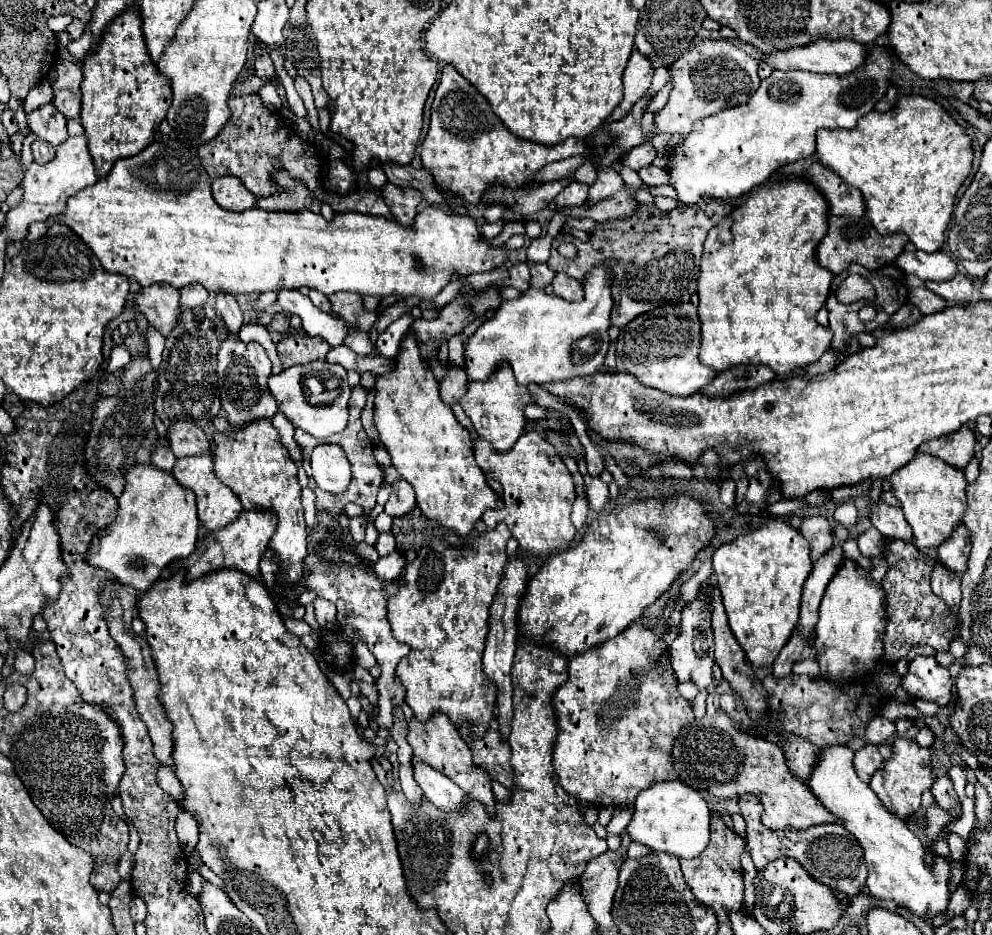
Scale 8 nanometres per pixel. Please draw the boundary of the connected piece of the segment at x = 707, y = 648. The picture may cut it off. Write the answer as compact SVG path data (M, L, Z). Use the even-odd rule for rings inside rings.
M698 596L690 602L682 612L682 626L678 638L670 644L670 664L678 682L694 682L700 692L712 684L712 666L714 666L714 642L712 642L712 626L710 626L710 610L706 606L706 598Z

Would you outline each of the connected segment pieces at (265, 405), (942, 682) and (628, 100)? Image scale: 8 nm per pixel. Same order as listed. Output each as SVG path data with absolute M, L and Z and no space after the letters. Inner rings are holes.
M228 336L222 344L222 350L218 350L218 386L220 386L220 400L222 408L226 412L226 420L230 422L230 416L242 416L240 424L250 424L254 420L270 420L278 412L278 404L274 396L268 390L268 378L272 374L272 362L266 356L264 348L256 342L242 342L236 336Z
M916 656L908 664L908 672L902 676L902 688L914 698L930 700L938 706L950 706L954 702L948 668L940 666L932 656Z
M632 50L632 56L628 60L628 66L624 70L624 98L622 102L614 108L614 114L610 114L610 122L614 118L622 118L622 114L626 114L626 110L630 110L630 106L642 98L646 94L646 90L650 88L654 76L654 66L652 60L644 54L640 54L638 50Z

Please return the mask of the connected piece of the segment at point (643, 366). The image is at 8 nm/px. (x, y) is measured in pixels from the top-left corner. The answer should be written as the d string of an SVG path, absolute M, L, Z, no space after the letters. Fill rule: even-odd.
M680 302L680 304L658 306L650 312L644 312L642 316L634 318L626 328L622 328L616 340L616 358L620 360L620 368L630 372L644 386L656 388L670 396L692 396L700 392L716 376L714 370L700 364L698 348L700 348L700 320L696 314L696 306L690 302Z

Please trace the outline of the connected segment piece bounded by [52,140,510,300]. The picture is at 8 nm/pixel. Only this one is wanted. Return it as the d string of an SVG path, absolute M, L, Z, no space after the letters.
M156 140L152 142L146 150L142 150L140 154L136 154L134 158L122 158L114 164L112 172L108 178L100 178L94 186L84 188L82 192L78 192L76 196L72 196L68 200L68 208L66 214L52 218L54 222L66 224L70 226L98 256L98 260L102 262L102 266L110 272L118 272L118 274L126 274L128 278L136 278L142 286L152 286L156 282L166 282L174 288L182 288L188 286L192 282L202 284L208 292L228 292L228 294L262 294L262 292L280 292L284 288L310 288L310 290L318 290L326 296L336 294L336 292L356 292L360 296L378 296L378 298L386 298L386 296L416 296L420 300L432 300L450 280L454 274L458 276L466 276L466 274L474 274L474 272L490 272L494 268L500 268L506 260L508 260L508 252L510 248L506 244L500 246L492 246L478 230L476 220L470 216L458 216L458 214L448 214L438 206L428 206L422 212L416 214L412 226L402 226L396 220L384 218L384 216L370 216L370 214L360 214L360 212L336 212L332 220L326 220L322 214L314 214L312 210L304 208L304 210L286 210L286 212L270 212L270 210L262 210L258 206L244 210L244 212L234 212L234 210L226 210L222 206L216 204L216 200L212 198L210 192L210 178L206 174L206 170L200 164L200 158L190 154L178 140Z

